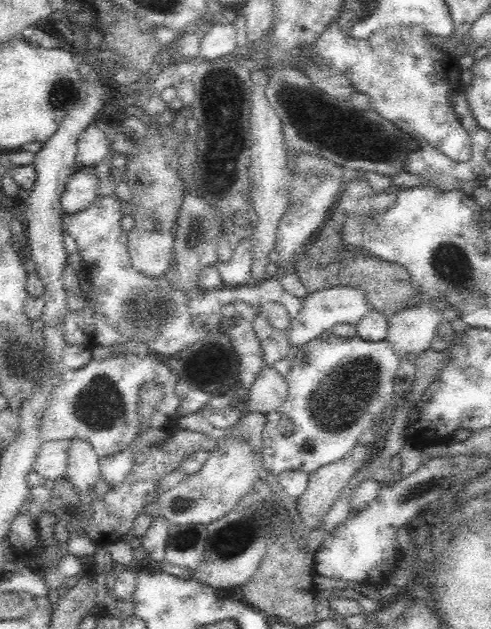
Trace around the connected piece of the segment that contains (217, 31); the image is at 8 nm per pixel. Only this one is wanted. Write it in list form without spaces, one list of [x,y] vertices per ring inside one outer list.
[[[215,24],[201,37],[199,60],[233,57],[237,52],[236,33],[232,24]]]

